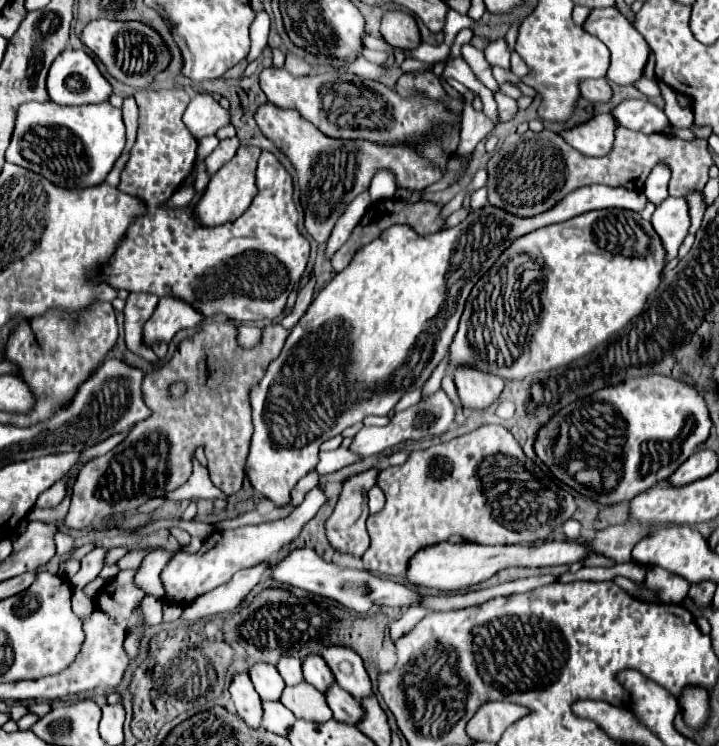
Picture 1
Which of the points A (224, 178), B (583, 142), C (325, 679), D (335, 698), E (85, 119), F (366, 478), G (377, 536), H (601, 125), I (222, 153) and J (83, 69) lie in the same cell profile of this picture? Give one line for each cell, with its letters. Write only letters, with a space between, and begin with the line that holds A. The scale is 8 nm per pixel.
A
B H
C
D
E
F
G
I
J

